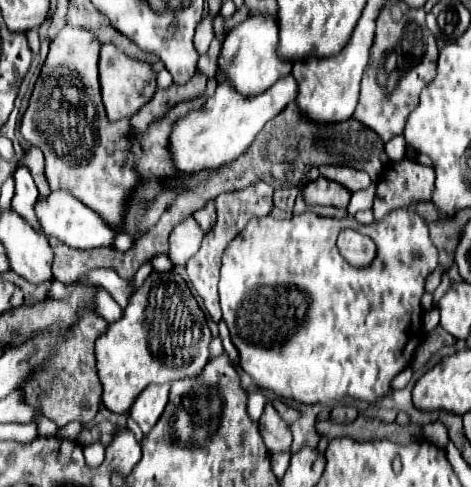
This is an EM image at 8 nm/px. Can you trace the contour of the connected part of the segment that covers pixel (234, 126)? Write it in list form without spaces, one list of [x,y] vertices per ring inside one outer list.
[[[292,76],[280,78],[270,90],[254,96],[242,96],[234,90],[230,82],[224,82],[216,88],[216,94],[206,102],[202,110],[190,112],[186,118],[180,118],[170,134],[170,154],[178,170],[194,176],[202,170],[218,170],[222,164],[230,164],[240,154],[248,150],[262,126],[280,114],[288,102],[294,102],[298,94],[298,84]]]

